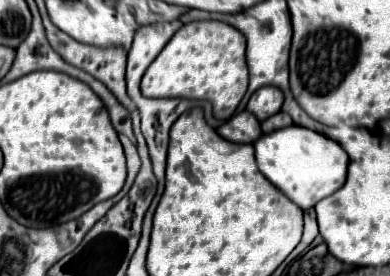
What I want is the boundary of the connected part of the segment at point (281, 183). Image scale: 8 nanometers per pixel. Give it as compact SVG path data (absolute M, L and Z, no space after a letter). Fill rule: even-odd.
M293 124L285 130L263 134L253 146L259 172L301 210L313 208L319 200L331 196L345 184L349 156L337 142L317 134L315 130Z

